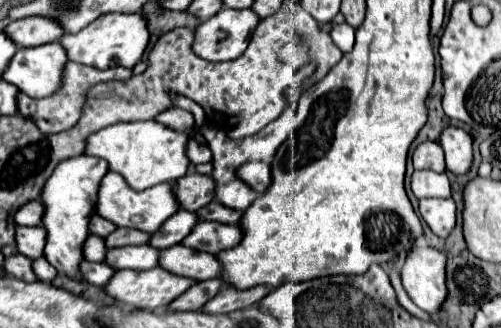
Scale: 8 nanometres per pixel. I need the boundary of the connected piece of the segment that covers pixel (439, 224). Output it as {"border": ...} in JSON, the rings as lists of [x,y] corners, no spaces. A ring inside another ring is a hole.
{"border":[[[420,199],[420,215],[438,237],[448,237],[456,225],[456,203],[448,199]]]}

